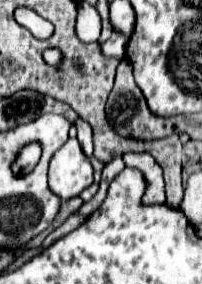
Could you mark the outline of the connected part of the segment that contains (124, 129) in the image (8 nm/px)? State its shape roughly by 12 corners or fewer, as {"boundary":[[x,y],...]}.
{"boundary":[[127,59],[107,101],[121,137],[153,141],[177,131],[177,117],[147,109]]}

